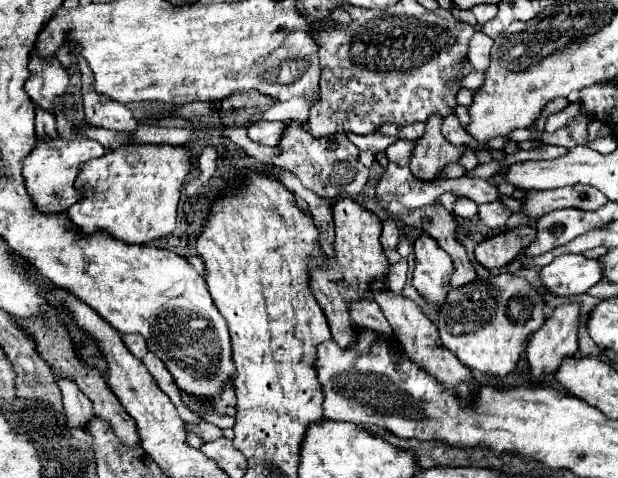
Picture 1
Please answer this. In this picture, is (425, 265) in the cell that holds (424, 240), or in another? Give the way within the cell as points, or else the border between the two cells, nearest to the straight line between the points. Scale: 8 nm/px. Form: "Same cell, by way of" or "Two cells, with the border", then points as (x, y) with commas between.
Same cell, by way of (436, 264)

